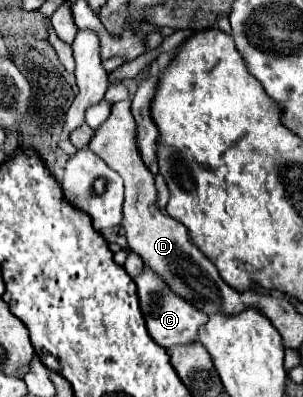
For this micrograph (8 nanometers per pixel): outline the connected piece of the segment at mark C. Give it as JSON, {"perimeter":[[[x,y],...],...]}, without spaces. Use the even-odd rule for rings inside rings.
{"perimeter":[[[144,265],[142,273],[134,277],[134,283],[138,287],[138,299],[140,299],[140,309],[142,315],[146,319],[146,327],[150,337],[164,349],[172,347],[172,345],[180,345],[180,343],[190,343],[198,339],[198,327],[204,325],[208,321],[208,315],[202,313],[200,309],[194,309],[194,305],[190,305],[184,297],[178,297],[168,285],[166,281],[154,273],[148,265]]]}

